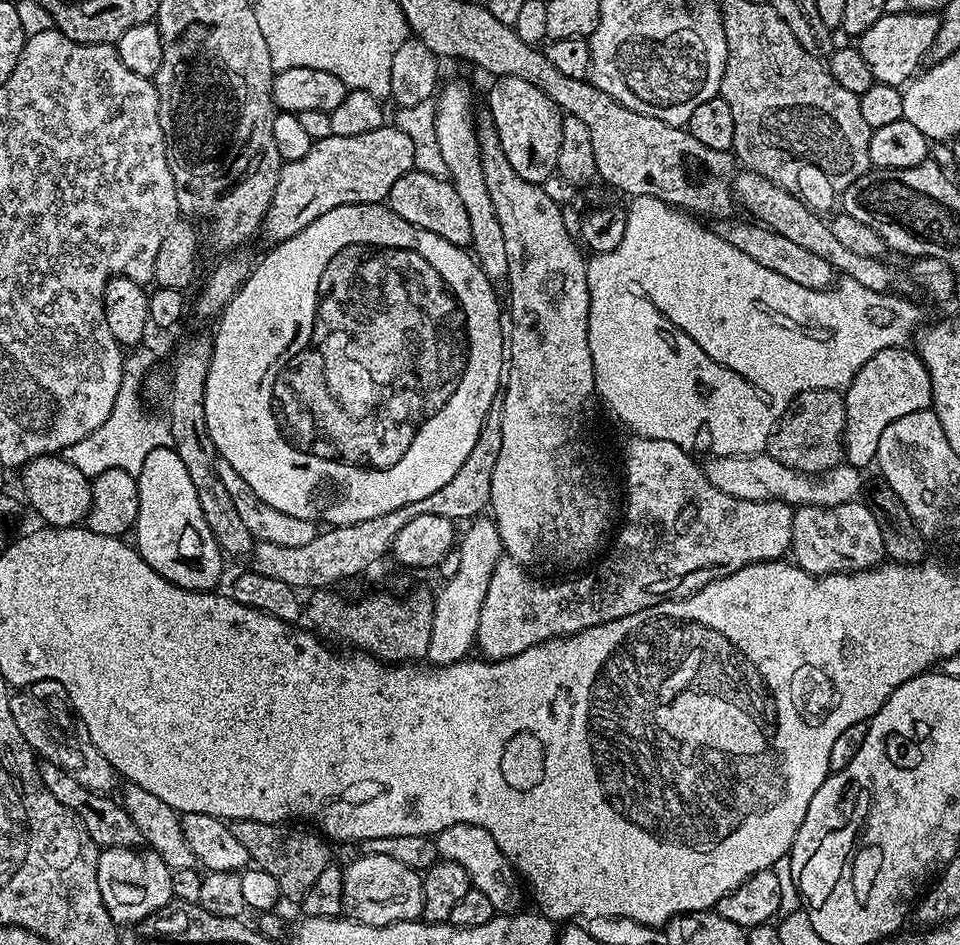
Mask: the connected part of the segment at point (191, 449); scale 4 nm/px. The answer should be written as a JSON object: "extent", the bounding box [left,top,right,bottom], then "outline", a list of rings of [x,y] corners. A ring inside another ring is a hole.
{"extent":[166,335,254,557],"outline":[[[206,335],[188,336],[176,348],[172,356],[172,389],[168,392],[168,416],[166,423],[172,432],[171,447],[176,449],[178,458],[190,473],[190,482],[194,482],[194,490],[198,493],[198,506],[202,506],[202,515],[206,517],[206,526],[216,539],[216,545],[225,557],[251,557],[254,543],[250,530],[242,522],[242,517],[234,506],[234,502],[222,486],[222,478],[216,473],[216,447],[210,438],[210,430],[206,428],[206,374],[210,374],[212,361],[212,342]]]}

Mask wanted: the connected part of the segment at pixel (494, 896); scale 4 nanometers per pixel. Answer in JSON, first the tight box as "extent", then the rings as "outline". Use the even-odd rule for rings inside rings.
{"extent":[434,824,521,914],"outline":[[[473,824],[450,826],[446,830],[437,832],[434,839],[436,856],[442,860],[458,862],[458,866],[462,866],[462,870],[466,870],[466,874],[470,874],[472,887],[482,890],[482,894],[486,894],[486,898],[490,898],[497,913],[515,914],[521,911],[521,877],[506,858],[506,854],[502,854],[502,850],[498,850],[498,842],[494,842],[494,838],[490,838],[490,834],[486,834],[486,830],[482,830],[482,826]]]}

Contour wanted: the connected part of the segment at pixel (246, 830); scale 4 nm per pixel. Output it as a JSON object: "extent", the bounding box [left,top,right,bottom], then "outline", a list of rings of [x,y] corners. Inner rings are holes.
{"extent":[230,820,330,901],"outline":[[[234,820],[230,824],[234,838],[246,849],[249,861],[255,867],[266,870],[278,882],[278,890],[285,901],[303,901],[304,895],[318,882],[322,870],[330,863],[328,857],[329,841],[315,831],[303,832],[303,827],[291,823],[254,822],[253,820]]]}

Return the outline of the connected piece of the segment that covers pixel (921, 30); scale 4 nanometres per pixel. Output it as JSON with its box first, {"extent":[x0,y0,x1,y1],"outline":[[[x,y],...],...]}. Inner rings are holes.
{"extent":[858,12,940,88],"outline":[[[915,12],[914,14],[885,14],[870,26],[858,38],[858,47],[862,58],[866,58],[866,66],[870,66],[873,81],[878,84],[889,84],[895,88],[907,85],[917,75],[920,63],[931,53],[934,38],[938,36],[940,17],[934,12]]]}

